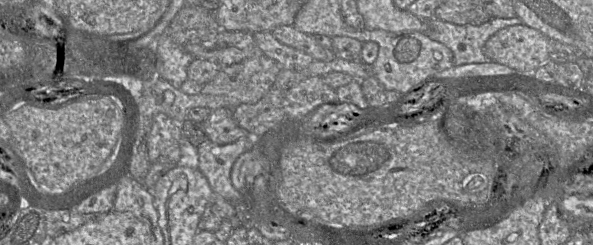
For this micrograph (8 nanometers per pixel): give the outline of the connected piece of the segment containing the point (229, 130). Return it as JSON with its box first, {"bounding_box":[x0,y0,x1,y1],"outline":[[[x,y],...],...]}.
{"bounding_box":[202,108,248,145],"outline":[[[227,108],[212,110],[207,119],[202,122],[203,131],[209,141],[217,145],[226,145],[234,143],[248,135],[236,123],[232,111]]]}

